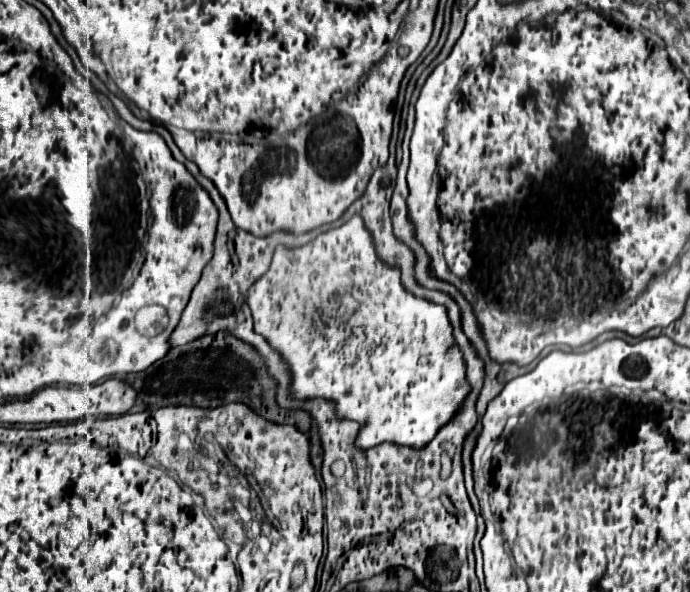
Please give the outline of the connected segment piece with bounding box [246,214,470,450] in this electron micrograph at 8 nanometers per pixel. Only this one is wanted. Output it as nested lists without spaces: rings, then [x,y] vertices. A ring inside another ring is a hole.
[[[354,214],[344,226],[332,228],[300,248],[278,246],[270,270],[248,290],[246,304],[252,310],[256,332],[262,334],[290,366],[290,398],[324,398],[334,402],[336,418],[360,424],[354,440],[358,450],[368,450],[384,442],[422,450],[464,406],[470,384],[466,380],[462,354],[452,340],[452,326],[446,308],[416,298],[402,286],[398,266],[390,266],[376,256],[372,234],[358,214]],[[334,292],[352,292],[360,302],[360,308],[350,316],[348,326],[338,322],[342,308],[332,300]],[[322,314],[326,314],[326,336],[318,330]]]

